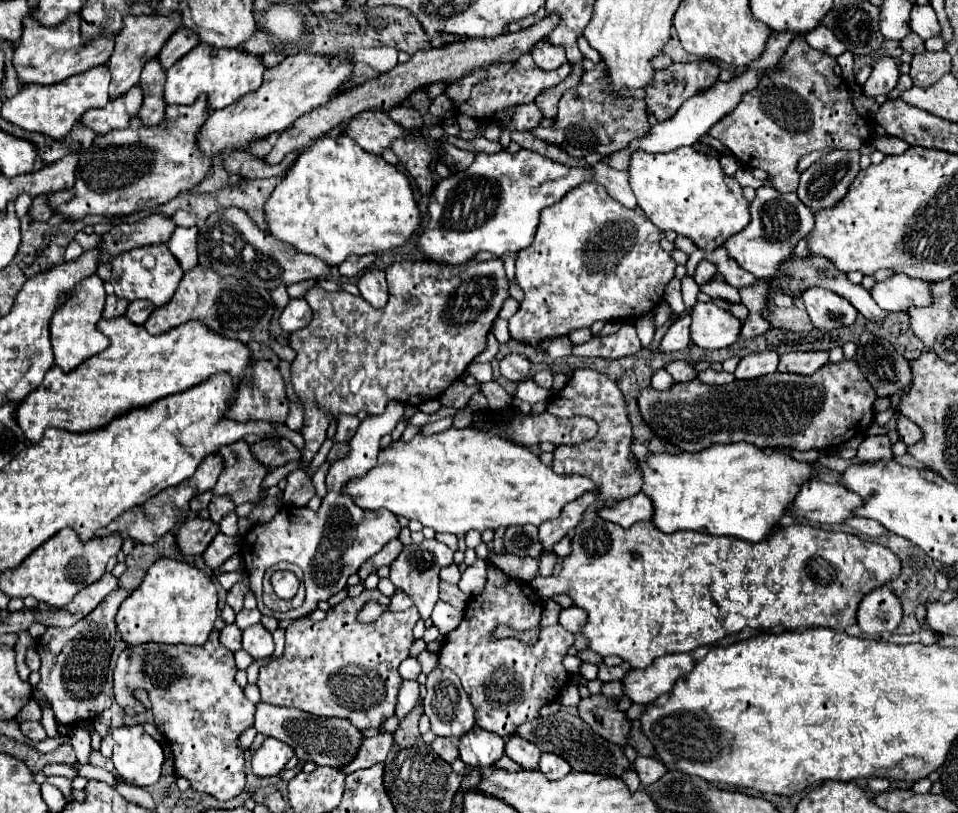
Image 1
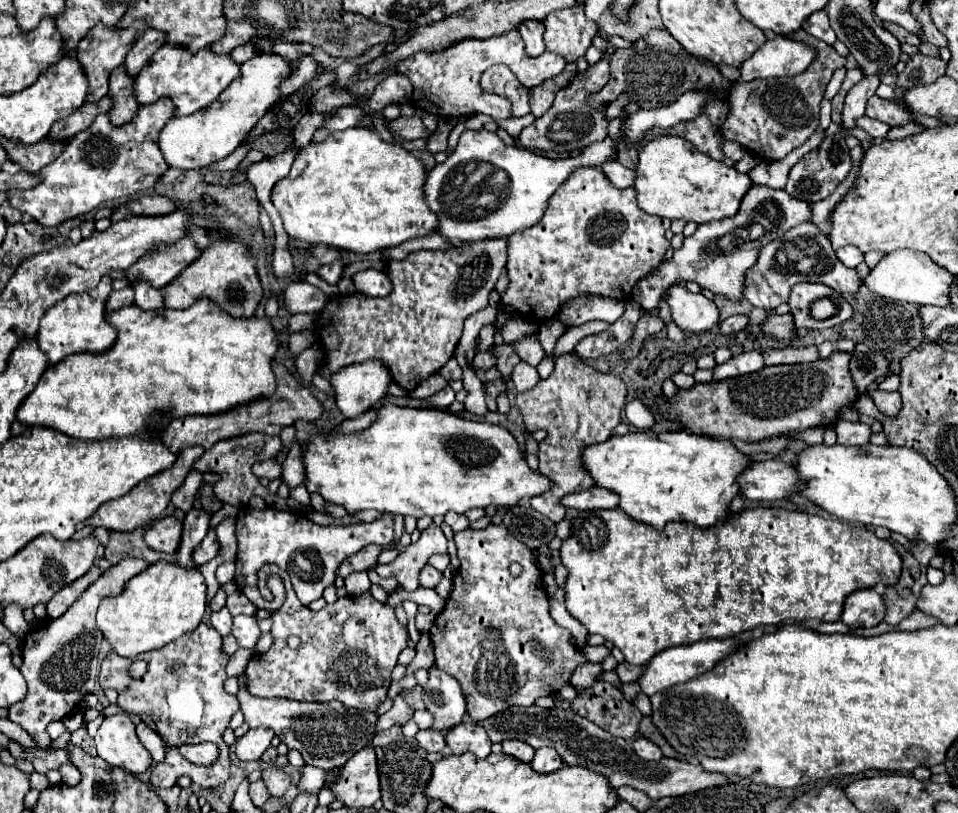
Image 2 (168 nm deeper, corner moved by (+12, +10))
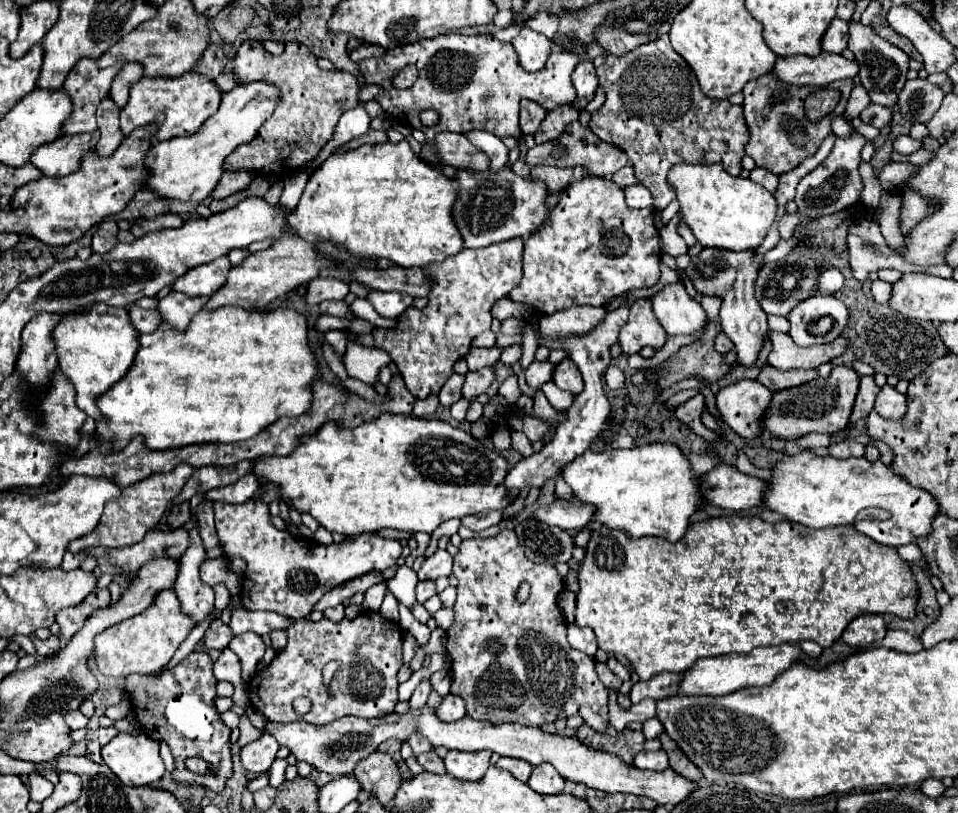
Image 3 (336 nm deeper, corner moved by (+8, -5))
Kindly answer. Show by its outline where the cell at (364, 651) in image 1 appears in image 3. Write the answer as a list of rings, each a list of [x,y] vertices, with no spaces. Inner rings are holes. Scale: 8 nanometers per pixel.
[[[378,611],[360,613],[352,621],[344,617],[338,623],[326,617],[318,623],[308,619],[292,621],[294,623],[286,629],[288,645],[278,651],[276,659],[266,669],[260,669],[248,685],[254,709],[262,711],[268,721],[298,721],[292,703],[296,697],[304,695],[310,697],[312,709],[300,719],[316,725],[332,723],[346,715],[372,719],[394,711],[394,705],[398,703],[396,673],[404,663],[400,625],[384,617],[380,619]],[[330,661],[338,661],[340,667],[334,673],[332,683],[326,687],[322,669]]]

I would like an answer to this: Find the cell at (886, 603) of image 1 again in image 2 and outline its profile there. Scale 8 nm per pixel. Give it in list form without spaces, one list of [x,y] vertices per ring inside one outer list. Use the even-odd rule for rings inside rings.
[[[870,588],[852,592],[852,596],[846,598],[840,620],[848,628],[872,628],[884,620],[884,614],[886,608],[882,596],[874,588]]]

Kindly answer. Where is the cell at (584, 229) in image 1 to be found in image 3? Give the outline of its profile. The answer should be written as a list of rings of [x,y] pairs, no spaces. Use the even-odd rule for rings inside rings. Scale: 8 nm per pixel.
[[[584,177],[582,181],[572,181],[550,219],[538,235],[530,235],[524,241],[524,275],[522,281],[510,291],[510,299],[524,303],[542,315],[552,315],[556,311],[570,309],[574,305],[604,307],[614,297],[628,293],[632,289],[644,289],[656,285],[660,279],[660,233],[656,227],[656,211],[630,209],[624,201],[622,189],[604,177]]]

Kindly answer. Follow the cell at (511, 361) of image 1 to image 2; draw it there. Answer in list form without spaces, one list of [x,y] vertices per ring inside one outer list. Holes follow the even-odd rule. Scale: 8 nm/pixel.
[[[476,352],[474,360],[472,360],[474,370],[486,370],[486,368],[492,368],[494,364],[496,364],[496,358],[490,352]]]

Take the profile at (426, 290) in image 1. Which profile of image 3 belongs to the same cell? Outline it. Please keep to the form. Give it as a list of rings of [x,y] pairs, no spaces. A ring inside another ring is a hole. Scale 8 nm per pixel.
[[[512,239],[510,243],[498,243],[498,245],[494,245],[494,247],[482,247],[482,249],[462,249],[458,255],[450,255],[448,259],[444,259],[442,263],[428,263],[428,265],[424,265],[422,267],[422,271],[424,271],[424,275],[426,275],[426,279],[430,281],[430,293],[428,293],[428,305],[424,307],[424,309],[416,309],[416,307],[408,307],[400,317],[398,317],[398,323],[392,327],[392,329],[384,329],[384,327],[374,327],[374,331],[372,331],[372,335],[374,335],[374,347],[376,349],[384,349],[384,351],[388,351],[388,355],[392,357],[392,361],[396,363],[396,367],[398,367],[398,371],[400,371],[400,375],[402,375],[402,379],[406,381],[406,387],[408,387],[408,391],[416,397],[416,399],[426,399],[428,395],[438,395],[440,393],[440,389],[442,389],[442,385],[446,383],[446,379],[452,375],[452,367],[454,367],[454,363],[458,361],[458,359],[462,359],[468,351],[470,351],[470,347],[472,347],[472,341],[474,341],[474,337],[478,337],[482,331],[488,331],[490,329],[490,323],[492,323],[492,313],[490,313],[490,309],[492,309],[492,305],[500,299],[500,297],[506,297],[518,283],[520,283],[520,279],[522,279],[522,245],[524,245],[524,241],[522,239]]]

